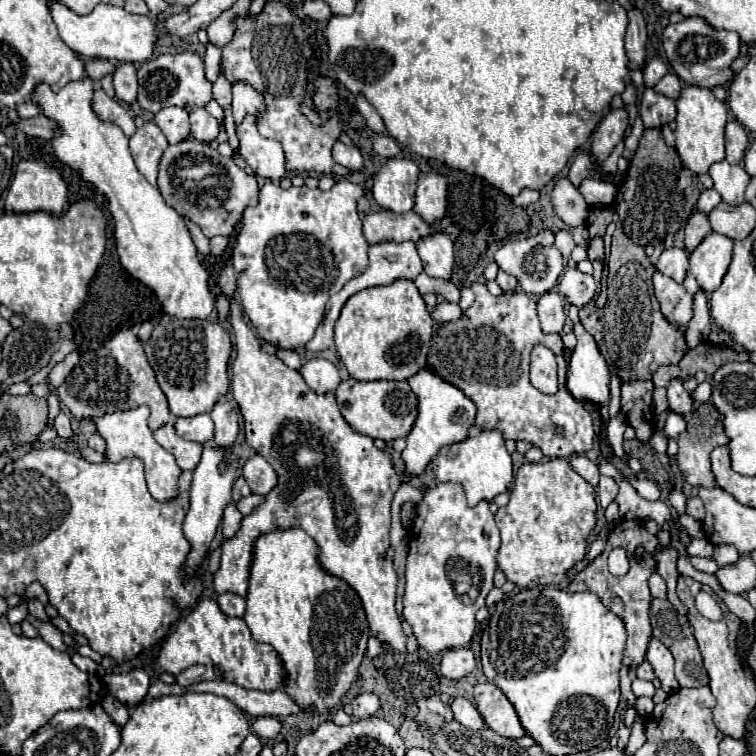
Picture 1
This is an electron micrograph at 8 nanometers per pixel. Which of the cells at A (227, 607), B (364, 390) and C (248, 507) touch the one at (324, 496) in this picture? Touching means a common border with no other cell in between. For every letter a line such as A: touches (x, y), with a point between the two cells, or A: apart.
A: touches (232, 591)
B: touches (348, 421)
C: touches (256, 507)

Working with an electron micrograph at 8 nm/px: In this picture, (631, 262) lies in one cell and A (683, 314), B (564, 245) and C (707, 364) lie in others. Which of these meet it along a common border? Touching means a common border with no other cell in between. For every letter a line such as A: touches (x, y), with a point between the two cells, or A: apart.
A: touches (659, 306)
B: apart
C: touches (669, 364)

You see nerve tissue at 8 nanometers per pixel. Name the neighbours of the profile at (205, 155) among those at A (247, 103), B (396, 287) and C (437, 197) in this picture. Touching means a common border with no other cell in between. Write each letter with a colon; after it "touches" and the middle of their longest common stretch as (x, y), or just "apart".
A: apart
B: apart
C: apart

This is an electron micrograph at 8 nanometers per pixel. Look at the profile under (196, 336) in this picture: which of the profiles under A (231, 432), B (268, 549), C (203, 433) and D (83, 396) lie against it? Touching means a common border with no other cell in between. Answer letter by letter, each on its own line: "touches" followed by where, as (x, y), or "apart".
A: touches (215, 403)
B: apart
C: touches (191, 416)
D: touches (157, 380)

